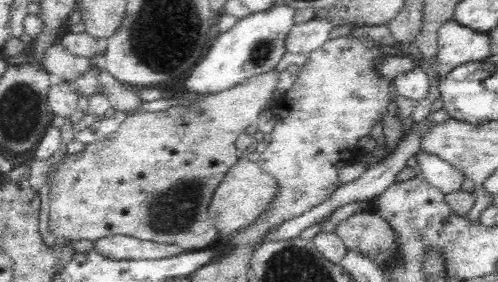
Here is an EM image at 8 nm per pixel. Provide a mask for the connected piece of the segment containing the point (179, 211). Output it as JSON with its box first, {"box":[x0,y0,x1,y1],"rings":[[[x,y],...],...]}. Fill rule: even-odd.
{"box":[49,69,278,252],"rings":[[[275,69],[265,72],[265,74],[257,74],[247,78],[245,82],[241,82],[229,90],[222,90],[217,94],[211,94],[203,98],[203,100],[194,101],[189,106],[173,106],[163,112],[141,112],[139,114],[127,115],[119,128],[105,136],[99,138],[97,142],[86,144],[86,147],[76,154],[66,154],[68,157],[60,168],[56,168],[53,172],[54,178],[50,184],[49,190],[49,230],[55,235],[56,239],[71,242],[74,240],[99,241],[111,235],[123,235],[138,238],[139,240],[149,240],[153,242],[161,242],[162,244],[171,244],[179,246],[183,252],[206,250],[211,246],[220,243],[218,228],[208,214],[208,206],[210,205],[214,190],[223,180],[227,171],[242,157],[239,150],[235,147],[239,134],[245,132],[245,128],[257,121],[257,118],[263,110],[268,109],[269,100],[273,96],[273,91],[278,83],[278,72]]]}

